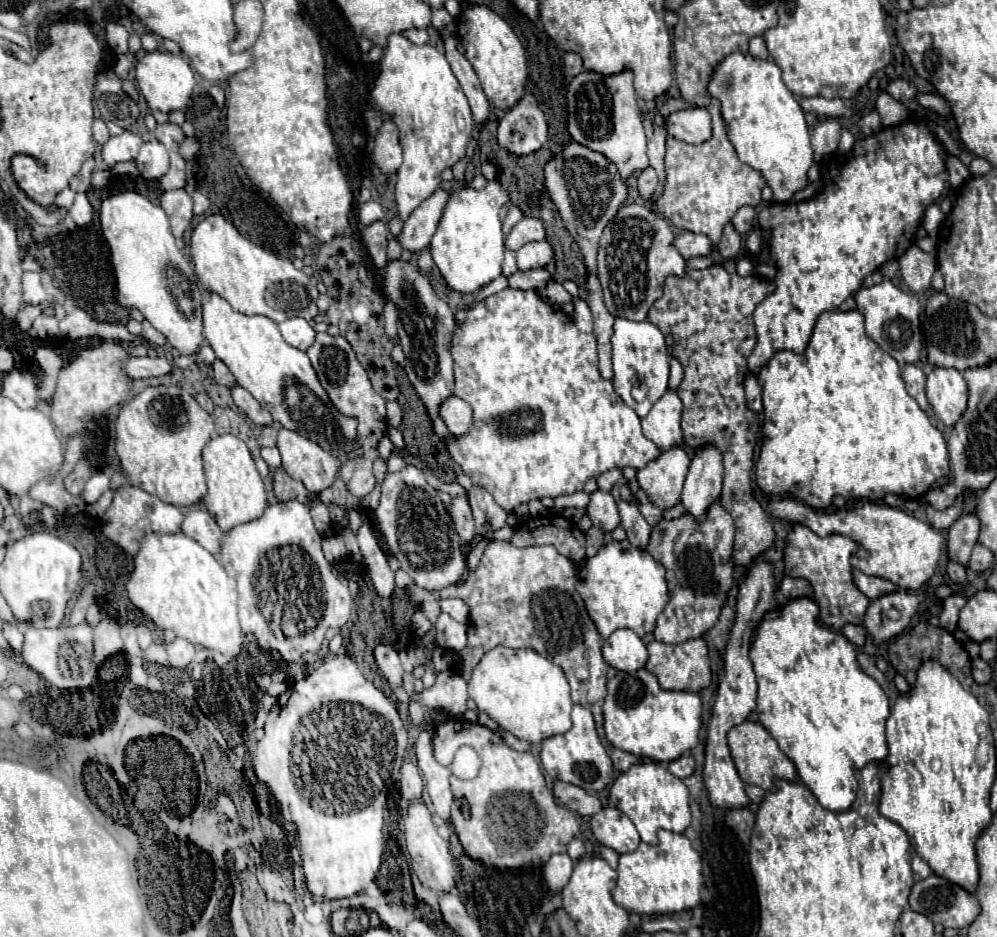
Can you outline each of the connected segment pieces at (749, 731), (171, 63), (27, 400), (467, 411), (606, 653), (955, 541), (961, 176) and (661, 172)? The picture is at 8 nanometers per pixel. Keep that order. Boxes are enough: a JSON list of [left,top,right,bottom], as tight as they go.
[[729,721,797,791],[135,51,195,113],[1,369,37,409],[439,395,473,435],[603,629,647,673],[947,515,979,567],[945,155,971,187],[647,125,667,183]]

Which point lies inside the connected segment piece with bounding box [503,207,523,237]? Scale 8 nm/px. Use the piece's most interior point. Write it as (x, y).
(514, 216)

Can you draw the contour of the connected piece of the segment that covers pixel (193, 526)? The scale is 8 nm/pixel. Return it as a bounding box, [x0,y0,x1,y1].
[183,509,223,559]

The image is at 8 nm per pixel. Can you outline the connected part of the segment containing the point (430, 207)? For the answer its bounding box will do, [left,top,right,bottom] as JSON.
[397,187,449,253]

